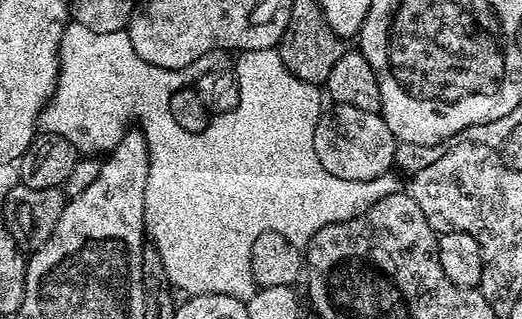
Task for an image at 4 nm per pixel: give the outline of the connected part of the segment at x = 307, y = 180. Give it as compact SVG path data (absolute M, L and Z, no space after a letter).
M70 23L67 24L64 35L60 39L58 85L54 89L53 95L50 96L50 100L42 109L40 121L70 121L70 125L90 125L90 141L98 141L98 145L106 145L106 125L124 125L129 129L136 123L137 128L141 129L142 134L146 137L148 151L150 152L148 183L146 184L145 236L148 238L149 244L160 255L160 259L164 263L166 278L175 290L183 289L183 294L186 295L219 293L220 295L234 297L238 301L247 302L256 288L254 276L252 275L252 263L250 262L252 259L252 243L256 243L256 239L260 239L260 235L265 233L284 235L284 239L288 239L288 243L305 247L316 235L316 231L320 231L332 223L351 221L352 218L360 216L360 214L373 207L380 199L399 192L400 185L398 185L394 175L390 173L385 173L376 179L368 179L367 181L345 181L328 171L324 171L320 159L316 159L316 147L314 146L316 123L324 112L324 104L322 105L322 97L324 101L323 90L319 86L297 77L293 69L284 63L282 54L277 48L247 49L239 52L237 57L238 102L236 107L230 109L227 113L217 114L202 133L189 134L180 127L179 123L176 123L175 119L172 119L172 111L170 110L172 95L175 95L176 91L180 91L184 86L184 80L182 80L182 77L184 77L183 70L165 69L164 67L156 67L152 63L144 63L144 59L140 59L140 55L136 55L135 49L132 47L129 32L108 31L107 33L97 33L96 31L88 31L88 27L83 25Z

